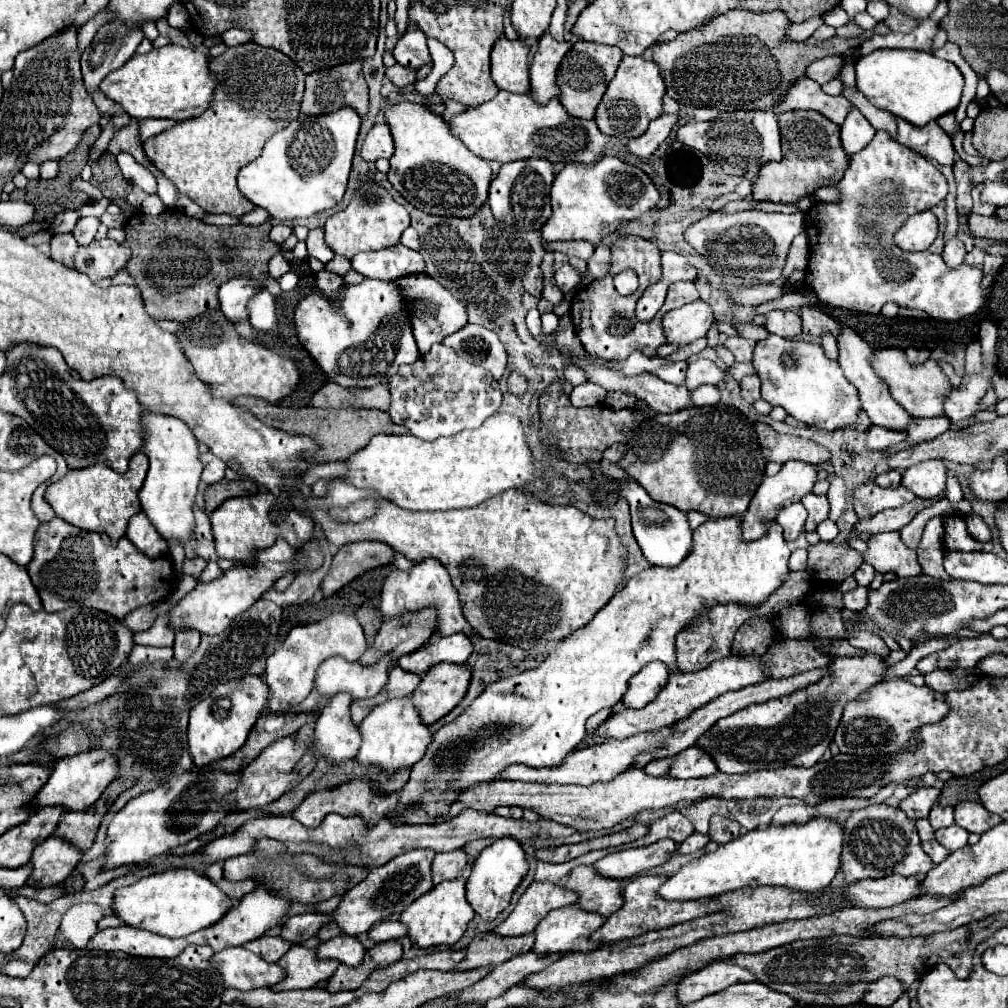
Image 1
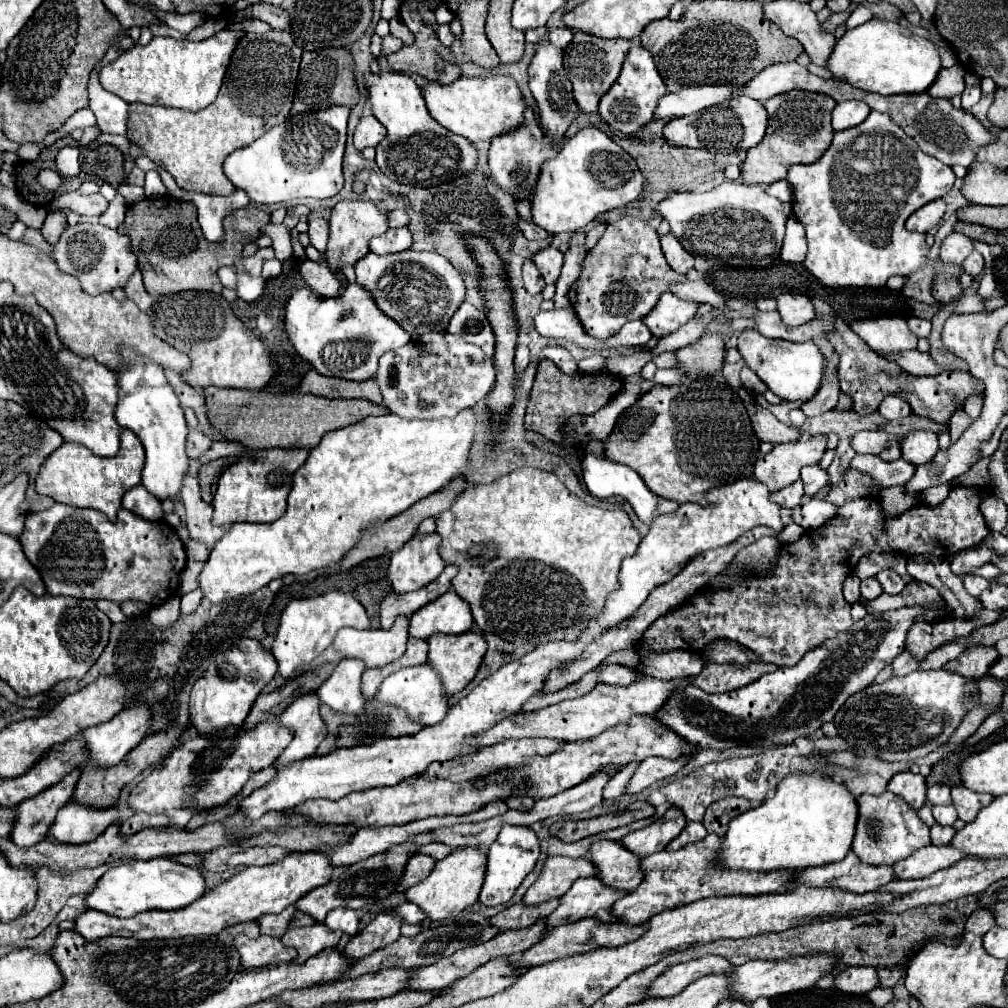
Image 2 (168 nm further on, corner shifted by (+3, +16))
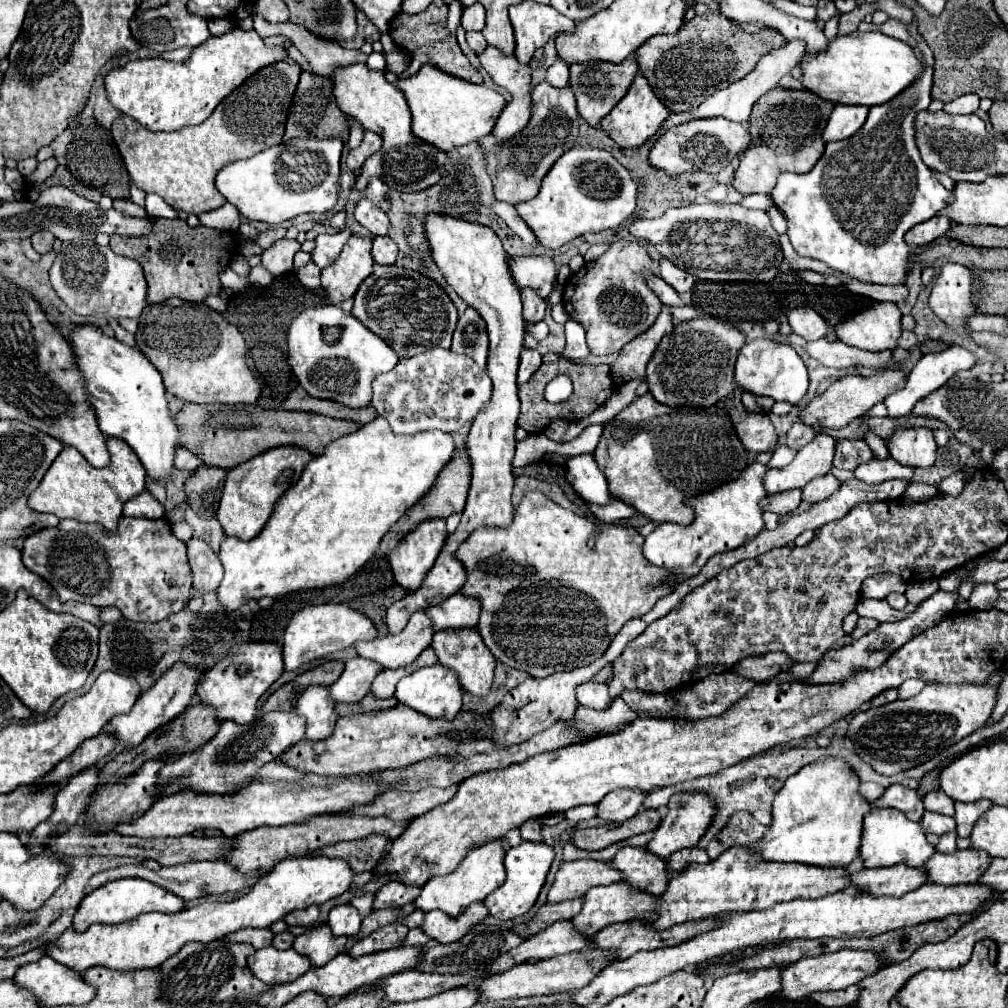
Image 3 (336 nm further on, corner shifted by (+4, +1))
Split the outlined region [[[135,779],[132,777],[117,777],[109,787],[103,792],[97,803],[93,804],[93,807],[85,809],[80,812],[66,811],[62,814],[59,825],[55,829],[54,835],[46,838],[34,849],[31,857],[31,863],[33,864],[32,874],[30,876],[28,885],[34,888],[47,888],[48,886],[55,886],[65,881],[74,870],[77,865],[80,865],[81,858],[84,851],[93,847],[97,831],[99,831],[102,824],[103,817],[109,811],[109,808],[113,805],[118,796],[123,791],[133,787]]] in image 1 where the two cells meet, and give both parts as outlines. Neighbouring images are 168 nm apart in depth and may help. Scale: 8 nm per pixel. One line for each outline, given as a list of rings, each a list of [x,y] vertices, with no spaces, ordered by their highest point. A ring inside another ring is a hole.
[[[117,777],[109,784],[97,803],[93,804],[93,807],[80,812],[64,812],[54,835],[67,839],[68,843],[77,846],[80,850],[89,850],[93,847],[97,831],[109,808],[118,796],[133,787],[134,783],[135,779],[132,777]]]
[[[49,836],[34,849],[28,885],[42,889],[60,884],[80,865],[83,854],[84,850],[68,843],[67,839]]]

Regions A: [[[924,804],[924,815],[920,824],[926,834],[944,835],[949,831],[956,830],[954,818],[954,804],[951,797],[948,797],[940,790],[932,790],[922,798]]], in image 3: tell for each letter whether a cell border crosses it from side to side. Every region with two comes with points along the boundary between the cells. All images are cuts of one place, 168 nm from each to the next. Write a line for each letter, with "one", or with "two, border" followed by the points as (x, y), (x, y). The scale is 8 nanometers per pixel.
A: two, border (925, 810), (939, 812), (953, 816)

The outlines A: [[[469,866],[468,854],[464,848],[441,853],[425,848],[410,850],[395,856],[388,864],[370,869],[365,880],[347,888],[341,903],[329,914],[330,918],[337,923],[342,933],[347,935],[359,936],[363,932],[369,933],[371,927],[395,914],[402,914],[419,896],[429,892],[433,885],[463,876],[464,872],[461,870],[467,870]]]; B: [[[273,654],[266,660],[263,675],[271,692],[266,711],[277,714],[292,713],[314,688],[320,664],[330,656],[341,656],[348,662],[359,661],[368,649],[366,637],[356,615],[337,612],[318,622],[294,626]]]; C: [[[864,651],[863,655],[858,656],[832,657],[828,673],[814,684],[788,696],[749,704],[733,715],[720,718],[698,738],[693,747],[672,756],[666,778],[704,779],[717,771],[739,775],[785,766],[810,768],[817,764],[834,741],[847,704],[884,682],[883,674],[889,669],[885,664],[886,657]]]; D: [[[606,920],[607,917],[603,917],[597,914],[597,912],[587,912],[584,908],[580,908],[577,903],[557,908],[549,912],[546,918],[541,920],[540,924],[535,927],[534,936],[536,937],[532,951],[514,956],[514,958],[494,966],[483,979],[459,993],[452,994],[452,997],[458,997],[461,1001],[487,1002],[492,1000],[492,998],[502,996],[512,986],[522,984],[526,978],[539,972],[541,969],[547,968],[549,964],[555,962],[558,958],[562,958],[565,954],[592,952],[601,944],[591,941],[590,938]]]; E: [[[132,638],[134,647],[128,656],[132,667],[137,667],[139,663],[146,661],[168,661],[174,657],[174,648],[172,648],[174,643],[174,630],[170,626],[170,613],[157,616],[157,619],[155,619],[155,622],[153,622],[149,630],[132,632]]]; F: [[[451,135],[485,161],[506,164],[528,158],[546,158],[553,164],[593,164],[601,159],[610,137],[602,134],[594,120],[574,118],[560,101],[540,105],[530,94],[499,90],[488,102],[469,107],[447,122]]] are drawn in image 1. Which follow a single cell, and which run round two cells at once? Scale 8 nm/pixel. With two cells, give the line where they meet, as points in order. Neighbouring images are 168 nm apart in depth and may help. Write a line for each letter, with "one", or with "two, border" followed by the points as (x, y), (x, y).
A: two, border (436, 853), (430, 866), (431, 882), (433, 884)
B: one
C: two, border (694, 746), (704, 751), (718, 770)
D: two, border (531, 951), (539, 955), (555, 955), (559, 952), (564, 954)
E: two, border (134, 645), (166, 645), (171, 647)
F: one

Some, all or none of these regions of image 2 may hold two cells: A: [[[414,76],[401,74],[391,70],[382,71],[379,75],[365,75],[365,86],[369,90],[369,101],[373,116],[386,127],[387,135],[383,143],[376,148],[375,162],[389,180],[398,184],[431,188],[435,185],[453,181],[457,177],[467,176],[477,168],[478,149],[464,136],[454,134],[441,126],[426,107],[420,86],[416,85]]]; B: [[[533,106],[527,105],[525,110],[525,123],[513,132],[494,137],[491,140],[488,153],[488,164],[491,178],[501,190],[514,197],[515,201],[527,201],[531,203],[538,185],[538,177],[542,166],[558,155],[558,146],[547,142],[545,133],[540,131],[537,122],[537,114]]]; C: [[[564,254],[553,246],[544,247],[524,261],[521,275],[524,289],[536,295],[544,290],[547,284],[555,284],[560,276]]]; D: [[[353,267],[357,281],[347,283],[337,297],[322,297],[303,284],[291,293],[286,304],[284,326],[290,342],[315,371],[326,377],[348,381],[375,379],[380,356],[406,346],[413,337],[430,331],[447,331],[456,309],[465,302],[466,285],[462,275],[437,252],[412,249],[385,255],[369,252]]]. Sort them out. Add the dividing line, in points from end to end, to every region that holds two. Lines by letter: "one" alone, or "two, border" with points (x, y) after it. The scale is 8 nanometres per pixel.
A: one
B: one
C: two, border (531, 257), (538, 271), (546, 284)
D: two, border (356, 282), (361, 284), (370, 293), (374, 302), (412, 337)

